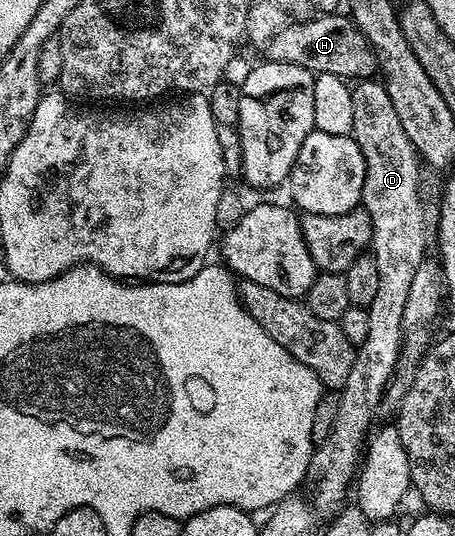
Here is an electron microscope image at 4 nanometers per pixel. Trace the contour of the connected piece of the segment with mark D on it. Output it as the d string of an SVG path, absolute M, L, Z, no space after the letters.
M363 79L351 89L353 101L353 127L351 133L354 136L355 142L361 147L361 155L365 159L365 183L363 184L363 200L361 202L362 208L369 211L369 219L373 223L373 235L371 236L371 243L369 246L370 252L373 254L375 262L377 263L377 295L373 295L373 303L366 306L367 314L369 315L369 336L365 339L365 343L361 343L355 350L355 358L353 359L353 367L349 367L349 379L345 379L345 387L338 394L339 406L335 409L335 418L331 421L331 434L324 439L323 442L318 442L317 448L311 454L311 467L309 470L310 476L315 476L315 490L309 493L309 501L313 506L316 514L329 513L328 515L339 514L343 510L345 502L348 500L347 488L352 488L353 482L357 477L357 470L361 465L361 458L365 453L365 446L369 441L369 434L372 432L371 420L375 417L375 412L379 409L379 404L383 401L383 393L388 392L389 386L392 384L393 378L391 376L395 373L395 368L399 365L399 352L405 349L405 338L403 335L403 316L405 315L405 301L409 299L409 287L413 284L413 274L416 273L417 267L421 267L421 263L425 260L425 254L428 252L429 246L425 243L425 223L423 222L423 212L421 211L421 199L419 198L419 175L421 172L421 158L416 152L413 143L410 142L409 136L405 133L401 122L398 118L396 108L393 107L393 102L389 99L389 91L382 80L379 79Z

